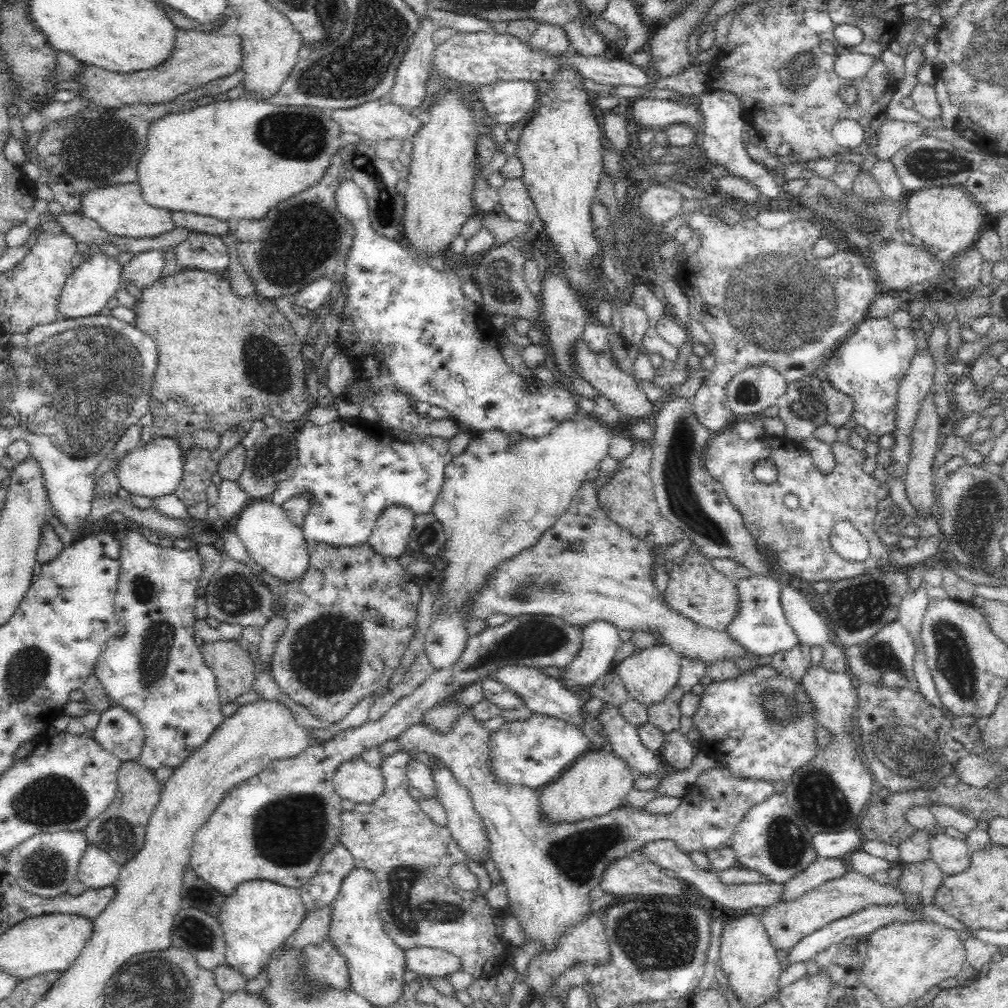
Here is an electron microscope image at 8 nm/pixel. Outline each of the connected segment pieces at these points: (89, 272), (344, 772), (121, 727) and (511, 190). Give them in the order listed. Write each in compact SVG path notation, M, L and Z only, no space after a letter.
M98 250L85 255L84 262L67 278L59 300L59 318L78 318L98 314L121 286L121 266L116 256Z
M361 756L346 758L334 772L331 787L344 799L371 804L382 794L384 777Z
M111 704L100 712L93 737L102 748L121 761L134 760L141 754L145 742L143 726L129 710Z
M503 176L504 182L496 188L499 195L498 209L516 222L531 223L529 229L539 227L537 206L531 199L522 177Z

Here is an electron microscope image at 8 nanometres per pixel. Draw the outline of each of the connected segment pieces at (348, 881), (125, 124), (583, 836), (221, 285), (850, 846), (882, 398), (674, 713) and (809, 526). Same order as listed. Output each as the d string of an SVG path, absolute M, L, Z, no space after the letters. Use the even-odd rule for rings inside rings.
M354 866L340 884L339 892L330 904L330 923L328 929L328 941L334 945L334 949L346 959L348 967L348 979L350 989L356 994L361 994L374 1006L390 1006L398 996L402 994L402 975L406 972L404 963L404 949L401 949L382 927L382 919L378 916L379 906L382 900L379 880L373 871L361 866Z
M238 68L229 76L213 80L204 87L190 90L182 97L176 97L172 104L133 104L120 108L87 108L70 118L48 124L40 133L36 151L40 155L38 169L48 168L50 176L47 185L53 190L53 200L59 202L64 213L79 211L80 194L98 186L137 182L136 166L140 163L143 151L147 150L148 128L170 113L183 112L191 108L190 102L212 96L224 97L230 90L243 82L244 70Z
M466 707L450 730L436 730L419 721L397 739L408 750L420 750L435 756L466 787L474 809L482 819L489 854L508 887L513 914L522 925L525 938L540 940L545 950L552 950L566 928L580 922L588 912L593 912L588 892L599 886L602 872L612 860L658 840L673 841L688 854L731 846L734 830L744 814L775 793L773 784L766 780L736 778L726 767L713 767L697 776L690 794L682 797L682 804L670 814L654 814L645 806L632 806L625 802L602 816L576 822L548 822L543 817L536 789L502 784L493 775L493 732L484 727L484 722L474 716L471 708Z
M182 268L174 274L160 276L150 286L142 288L141 297L131 309L135 313L134 325L154 339L158 351L149 404L153 420L150 428L142 428L141 442L144 444L160 437L168 437L180 445L184 470L182 480L173 493L186 505L190 523L203 529L208 527L206 508L209 504L206 500L206 488L212 482L212 474L216 472L219 460L228 450L241 442L244 434L250 430L251 423L260 420L262 414L269 414L297 426L308 415L313 392L311 381L304 372L304 345L271 299L260 295L236 295L230 288L228 278L219 272ZM200 429L218 432L219 445L212 450L198 447L192 435L194 430Z
M857 829L812 834L811 843L818 857L844 859L846 854L861 849L864 838Z
M867 318L856 324L855 333L835 350L827 360L821 374L826 374L836 390L853 398L853 417L855 422L866 430L882 436L894 430L894 408L898 386L907 374L916 351L915 331L899 329L886 318Z
M672 686L670 693L658 703L650 704L647 707L648 722L658 727L663 733L667 734L670 730L678 732L680 728L679 703L685 693L678 687Z
M727 427L715 433L708 441L703 454L703 465L712 478L723 484L724 490L732 504L740 511L744 526L758 542L757 548L770 550L778 558L778 566L794 577L808 582L834 582L846 578L853 578L860 574L870 573L872 570L889 565L890 554L894 550L884 544L877 534L880 520L877 518L878 501L889 496L889 485L886 481L879 481L872 474L868 475L862 469L864 457L862 452L847 443L834 441L831 443L834 454L834 467L828 473L822 473L814 465L810 451L802 448L800 441L784 438L758 437L754 440L745 440L738 436L735 430ZM760 458L771 458L777 464L778 476L770 484L760 483L752 473L752 464ZM795 494L798 496L797 509L789 509L784 505L784 496ZM841 520L849 520L859 530L859 533L868 541L870 553L866 560L846 560L838 555L830 542L831 528Z

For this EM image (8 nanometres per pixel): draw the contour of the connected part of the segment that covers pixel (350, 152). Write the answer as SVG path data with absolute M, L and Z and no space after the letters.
M362 140L354 144L343 144L336 157L345 166L345 171L348 170L351 173L351 179L366 195L374 231L382 236L403 241L403 220L401 219L405 212L405 197L396 193L396 182L399 177L398 171L390 165L391 162L379 158L374 151L373 144Z

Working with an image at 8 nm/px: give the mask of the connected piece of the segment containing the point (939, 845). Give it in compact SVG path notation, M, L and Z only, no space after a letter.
M939 830L929 838L929 858L945 875L956 874L970 866L969 847L961 835Z

